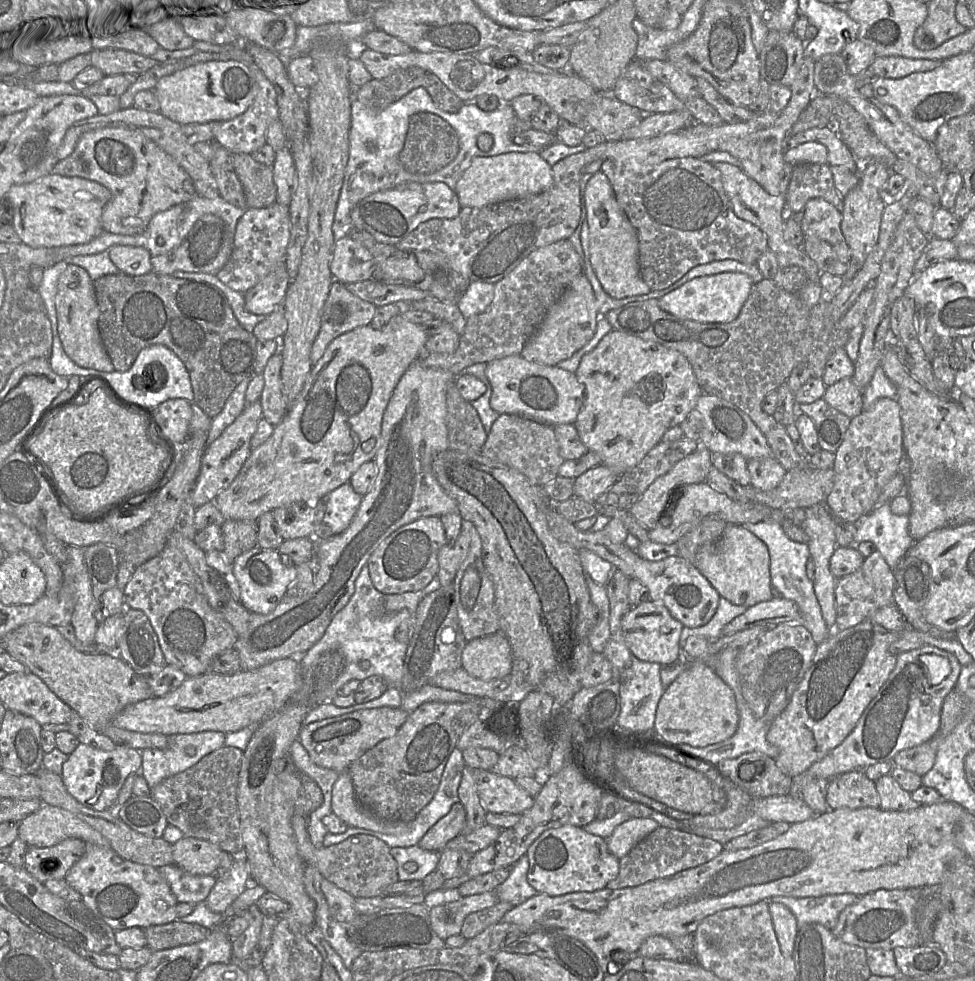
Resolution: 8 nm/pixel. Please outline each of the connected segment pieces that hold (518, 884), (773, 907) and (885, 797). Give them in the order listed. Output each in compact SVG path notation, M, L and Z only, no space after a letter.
M526 854L512 866L508 878L494 890L499 901L517 906L538 892L528 883L529 859Z
M776 902L769 904L769 913L782 954L792 957L798 932L795 916L784 904Z
M891 774L875 781L880 798L880 808L890 811L909 811L920 805L911 798L911 793L903 790Z

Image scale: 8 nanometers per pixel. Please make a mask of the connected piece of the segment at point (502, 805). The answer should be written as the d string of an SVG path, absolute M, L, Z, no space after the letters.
M477 771L477 791L486 812L522 815L534 803L534 797L514 779L492 771Z

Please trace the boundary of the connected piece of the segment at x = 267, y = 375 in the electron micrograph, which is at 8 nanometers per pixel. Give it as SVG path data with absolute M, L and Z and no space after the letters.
M275 353L268 360L263 372L264 389L260 398L263 418L274 426L282 421L289 410L289 405L282 393L282 363L282 355Z

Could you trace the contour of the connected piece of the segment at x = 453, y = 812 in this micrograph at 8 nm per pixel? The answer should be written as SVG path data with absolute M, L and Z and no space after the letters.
M458 801L453 804L447 815L429 829L418 845L427 851L441 852L450 840L461 834L465 825L466 812Z

